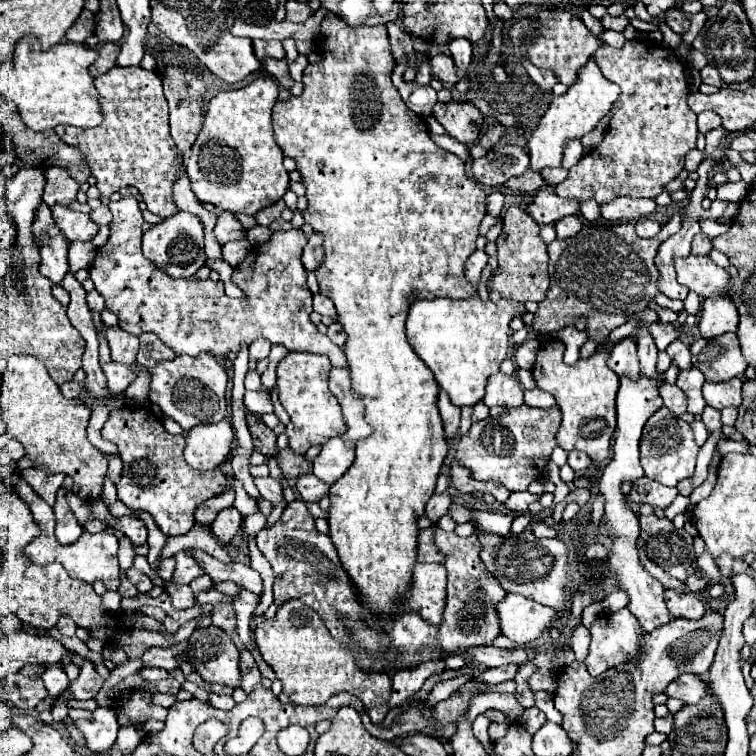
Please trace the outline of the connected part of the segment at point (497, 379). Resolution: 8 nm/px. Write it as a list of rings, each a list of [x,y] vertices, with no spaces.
[[[502,372],[494,374],[488,380],[486,386],[486,396],[484,396],[484,404],[486,406],[506,406],[506,408],[516,408],[522,406],[522,388],[520,382],[516,380],[516,376],[506,376]]]

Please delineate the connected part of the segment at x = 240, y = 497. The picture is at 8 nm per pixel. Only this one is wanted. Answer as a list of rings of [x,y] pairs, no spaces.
[[[234,480],[234,482],[232,482],[232,488],[234,488],[235,494],[233,506],[237,510],[240,510],[240,514],[242,514],[242,516],[248,516],[248,514],[256,512],[256,504],[254,504],[254,500],[248,498],[248,494],[246,494],[246,490],[244,490],[244,486],[242,486],[242,482],[240,482],[240,480]]]

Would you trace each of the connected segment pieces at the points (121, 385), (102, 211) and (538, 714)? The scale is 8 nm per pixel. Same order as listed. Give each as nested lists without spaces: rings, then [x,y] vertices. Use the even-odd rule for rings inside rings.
[[[108,362],[108,364],[102,366],[102,370],[106,372],[108,388],[112,390],[112,394],[124,392],[128,388],[128,384],[132,384],[134,378],[136,378],[134,368],[124,366],[124,364],[118,364],[118,362]]]
[[[100,206],[100,208],[96,208],[96,210],[92,210],[92,214],[90,214],[90,218],[96,222],[96,224],[110,224],[110,220],[112,220],[112,212],[110,212],[110,208],[108,206]]]
[[[532,706],[532,708],[526,708],[526,710],[522,712],[522,716],[520,716],[518,722],[520,722],[522,726],[526,726],[526,730],[528,730],[530,734],[536,734],[536,730],[542,728],[542,724],[546,722],[546,716],[544,716],[542,710],[538,710],[536,706]]]

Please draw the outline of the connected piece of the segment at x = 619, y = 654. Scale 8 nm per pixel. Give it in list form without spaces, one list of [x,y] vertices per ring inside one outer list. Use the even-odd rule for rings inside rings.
[[[622,608],[622,610],[612,612],[612,614],[602,614],[602,616],[598,616],[598,620],[594,620],[594,624],[590,626],[590,632],[592,632],[590,654],[588,654],[588,658],[584,660],[590,676],[600,676],[600,674],[606,672],[608,668],[614,668],[614,666],[618,666],[618,664],[636,660],[636,656],[642,652],[640,640],[642,640],[642,634],[644,634],[644,632],[642,632],[636,616],[634,616],[628,608]]]

